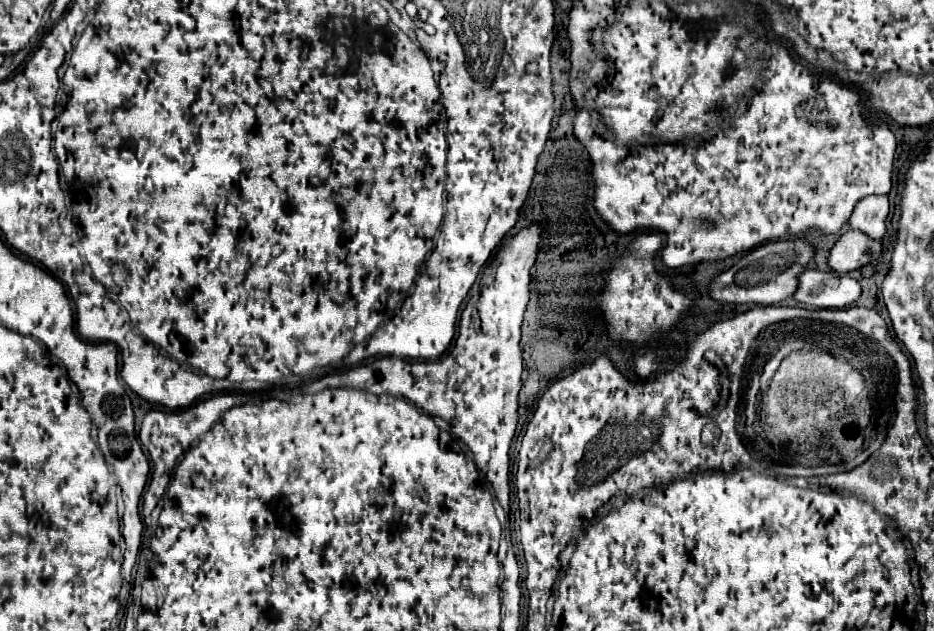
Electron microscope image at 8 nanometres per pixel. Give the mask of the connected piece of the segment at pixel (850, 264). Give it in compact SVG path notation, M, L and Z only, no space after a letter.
M848 229L840 235L836 245L830 249L828 267L836 273L850 273L878 259L882 253L882 243L872 241L860 231Z

